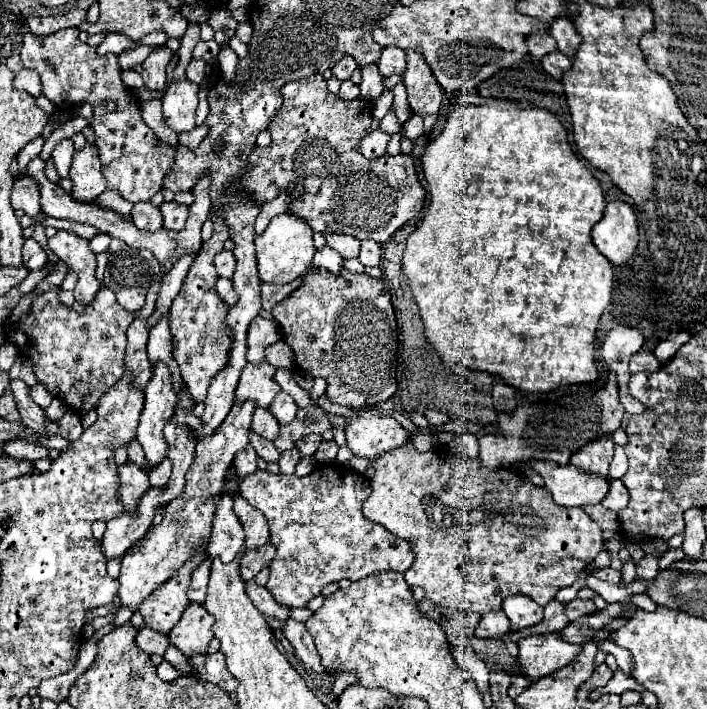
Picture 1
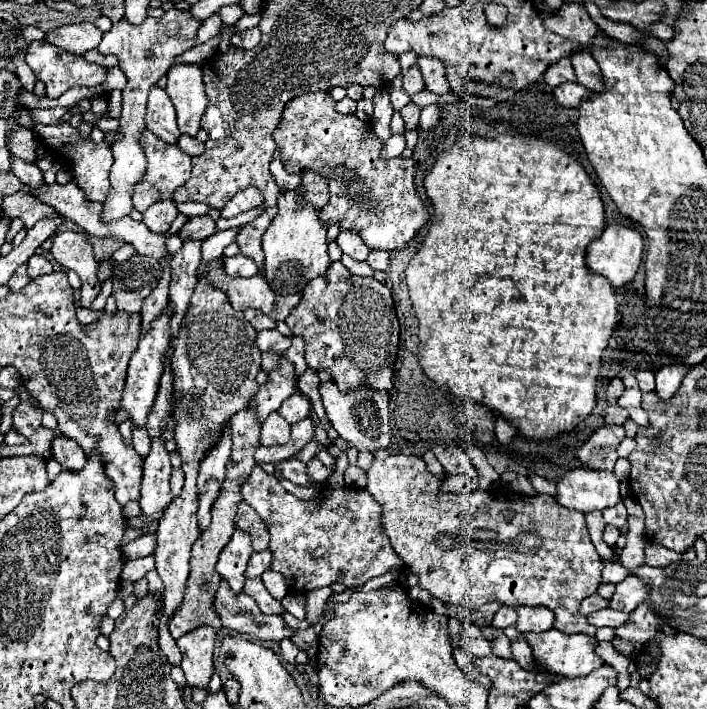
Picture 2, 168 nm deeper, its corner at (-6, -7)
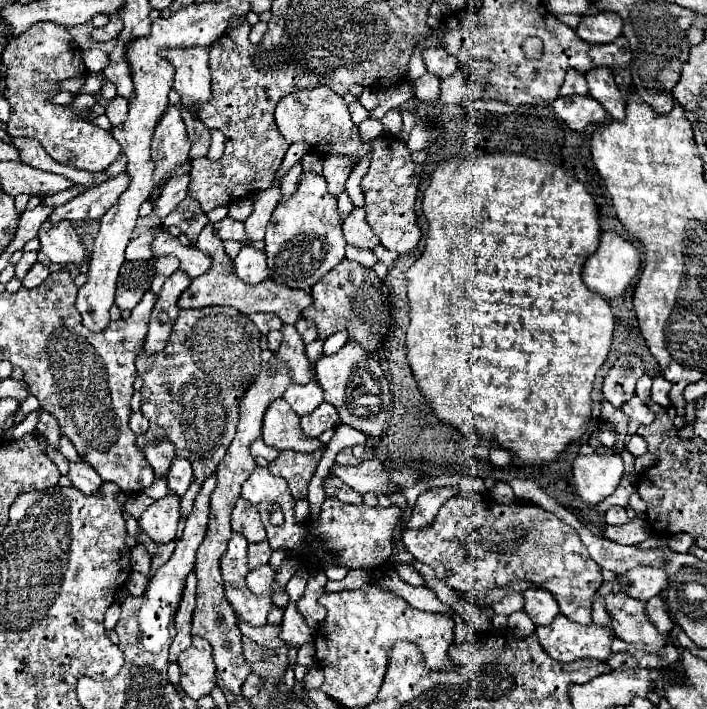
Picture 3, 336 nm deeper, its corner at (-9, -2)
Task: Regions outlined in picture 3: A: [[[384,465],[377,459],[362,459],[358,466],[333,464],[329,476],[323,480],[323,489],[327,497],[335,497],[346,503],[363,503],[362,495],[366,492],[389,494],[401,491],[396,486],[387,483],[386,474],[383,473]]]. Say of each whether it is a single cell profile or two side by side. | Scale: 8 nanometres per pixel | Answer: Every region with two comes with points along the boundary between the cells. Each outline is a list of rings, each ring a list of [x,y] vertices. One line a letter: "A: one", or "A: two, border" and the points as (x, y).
A: two, border (330, 474), (338, 477), (361, 495)

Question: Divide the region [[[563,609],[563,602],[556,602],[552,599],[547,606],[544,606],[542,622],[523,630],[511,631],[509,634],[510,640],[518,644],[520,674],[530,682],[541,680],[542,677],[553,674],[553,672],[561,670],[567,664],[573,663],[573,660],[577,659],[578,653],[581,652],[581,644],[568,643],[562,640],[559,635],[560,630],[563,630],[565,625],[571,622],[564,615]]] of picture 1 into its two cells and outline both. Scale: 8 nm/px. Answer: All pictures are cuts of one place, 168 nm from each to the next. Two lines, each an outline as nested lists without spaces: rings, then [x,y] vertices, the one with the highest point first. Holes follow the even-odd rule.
[[[552,599],[547,606],[544,606],[542,622],[535,624],[535,626],[524,628],[523,630],[511,631],[509,634],[510,640],[518,643],[519,640],[523,640],[523,637],[531,635],[553,632],[560,633],[560,630],[563,630],[565,625],[571,622],[571,620],[564,615],[563,609],[563,602],[556,602],[556,600]]]
[[[557,632],[523,637],[517,644],[520,674],[530,682],[541,680],[573,663],[581,652],[581,644],[568,643]]]

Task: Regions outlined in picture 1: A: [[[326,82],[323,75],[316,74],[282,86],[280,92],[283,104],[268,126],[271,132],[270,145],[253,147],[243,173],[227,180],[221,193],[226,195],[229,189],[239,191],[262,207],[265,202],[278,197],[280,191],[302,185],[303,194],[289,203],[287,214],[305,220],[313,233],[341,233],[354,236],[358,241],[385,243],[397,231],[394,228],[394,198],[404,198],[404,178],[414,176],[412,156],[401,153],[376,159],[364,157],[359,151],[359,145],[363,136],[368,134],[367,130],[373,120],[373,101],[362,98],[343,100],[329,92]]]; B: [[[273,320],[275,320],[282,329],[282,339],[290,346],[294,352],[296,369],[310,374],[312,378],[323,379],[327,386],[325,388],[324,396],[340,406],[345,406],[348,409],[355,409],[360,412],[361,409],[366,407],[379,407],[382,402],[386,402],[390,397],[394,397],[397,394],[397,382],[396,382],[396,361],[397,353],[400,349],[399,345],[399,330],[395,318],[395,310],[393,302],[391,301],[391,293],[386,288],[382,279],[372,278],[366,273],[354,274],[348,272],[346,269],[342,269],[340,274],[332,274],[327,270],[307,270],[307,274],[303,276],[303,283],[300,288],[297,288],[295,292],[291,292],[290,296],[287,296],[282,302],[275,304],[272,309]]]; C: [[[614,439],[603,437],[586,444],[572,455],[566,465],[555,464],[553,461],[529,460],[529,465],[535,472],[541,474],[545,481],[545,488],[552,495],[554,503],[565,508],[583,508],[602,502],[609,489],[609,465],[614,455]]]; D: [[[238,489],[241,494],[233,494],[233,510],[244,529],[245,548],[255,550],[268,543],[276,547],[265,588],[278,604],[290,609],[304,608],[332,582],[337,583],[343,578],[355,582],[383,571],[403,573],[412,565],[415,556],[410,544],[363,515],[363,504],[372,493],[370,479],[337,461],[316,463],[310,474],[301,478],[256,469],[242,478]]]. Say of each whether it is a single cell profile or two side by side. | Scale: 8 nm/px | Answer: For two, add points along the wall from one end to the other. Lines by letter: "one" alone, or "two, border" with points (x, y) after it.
A: one
B: one
C: two, border (568, 463), (575, 465), (581, 471), (607, 477)
D: two, border (240, 495), (256, 507), (265, 517), (270, 542)

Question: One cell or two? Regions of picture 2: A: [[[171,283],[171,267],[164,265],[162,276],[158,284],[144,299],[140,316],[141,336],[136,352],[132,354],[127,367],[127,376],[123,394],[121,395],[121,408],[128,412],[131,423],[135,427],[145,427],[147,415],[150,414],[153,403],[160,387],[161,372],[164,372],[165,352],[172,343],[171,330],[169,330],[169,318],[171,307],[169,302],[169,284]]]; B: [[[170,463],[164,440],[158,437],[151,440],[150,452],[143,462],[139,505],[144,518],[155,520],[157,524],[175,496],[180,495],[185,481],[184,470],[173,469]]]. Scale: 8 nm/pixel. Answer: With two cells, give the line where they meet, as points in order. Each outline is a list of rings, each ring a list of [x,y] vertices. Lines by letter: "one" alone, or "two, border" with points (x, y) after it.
A: two, border (169, 305), (154, 319), (150, 327), (141, 334)
B: two, border (173, 469), (170, 472), (169, 487), (174, 496)

